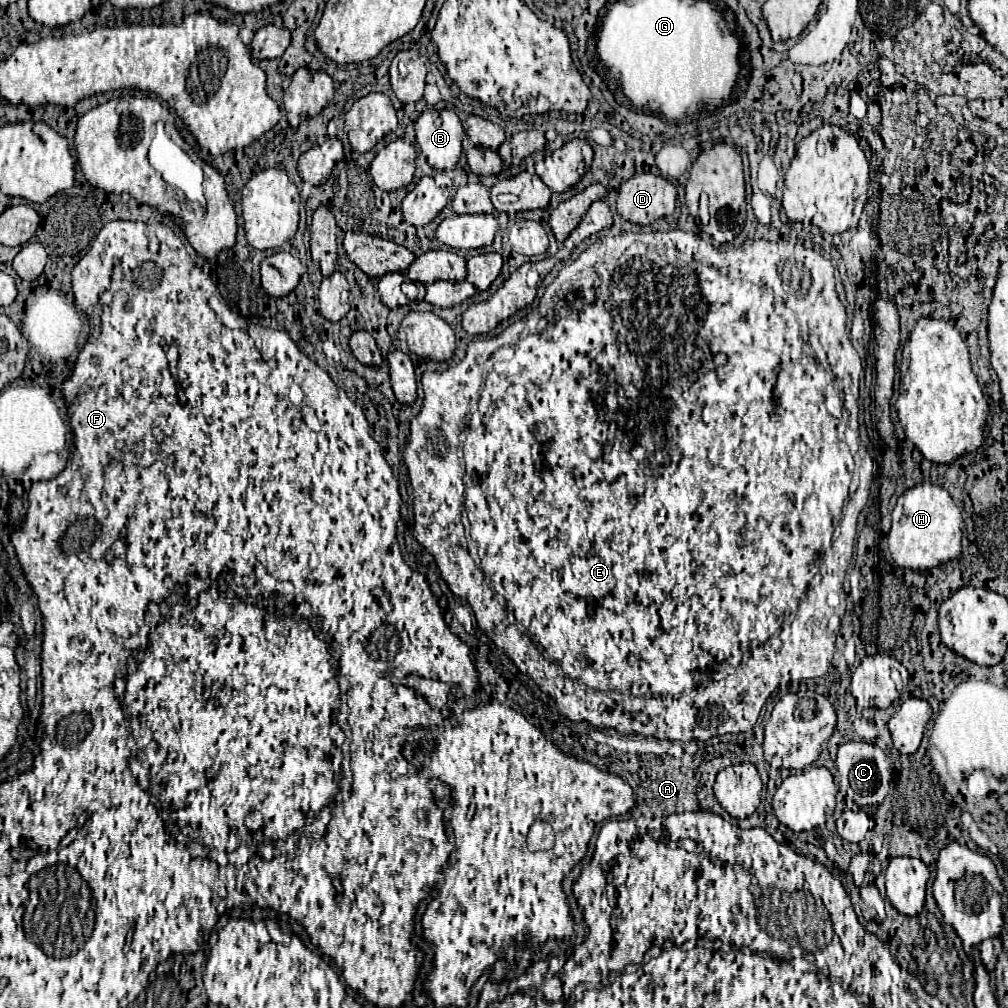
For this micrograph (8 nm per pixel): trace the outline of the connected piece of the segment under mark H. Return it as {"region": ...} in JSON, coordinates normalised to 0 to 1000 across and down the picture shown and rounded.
{"region":[[[915,479],[897,487],[885,507],[885,525],[881,529],[887,559],[897,564],[917,566],[948,555],[954,547],[954,521],[952,505],[937,483]]]}

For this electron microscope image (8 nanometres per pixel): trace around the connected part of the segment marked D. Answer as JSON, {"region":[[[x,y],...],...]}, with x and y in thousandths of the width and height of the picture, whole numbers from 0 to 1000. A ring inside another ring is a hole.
{"region":[[[629,174],[615,184],[611,207],[629,223],[645,223],[651,217],[669,211],[671,186],[655,174]]]}

